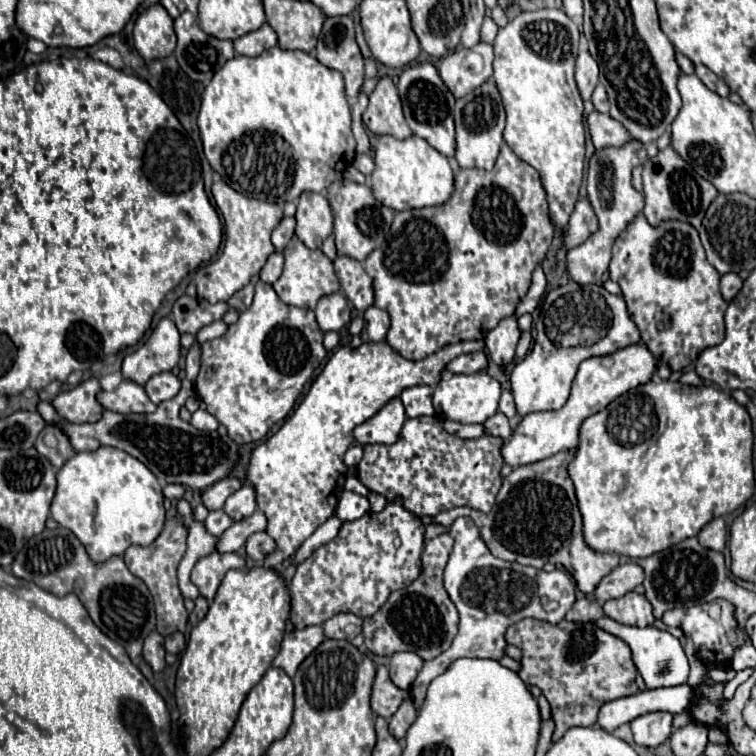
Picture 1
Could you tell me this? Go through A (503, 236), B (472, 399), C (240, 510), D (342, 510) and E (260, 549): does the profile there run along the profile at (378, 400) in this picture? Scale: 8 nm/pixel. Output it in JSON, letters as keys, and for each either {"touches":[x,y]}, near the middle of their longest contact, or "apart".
{"A":{"touches":[432,353]},"B":{"touches":[440,379]},"C":{"touches":[255,493]},"D":{"touches":[337,501]},"E":{"touches":[275,545]}}

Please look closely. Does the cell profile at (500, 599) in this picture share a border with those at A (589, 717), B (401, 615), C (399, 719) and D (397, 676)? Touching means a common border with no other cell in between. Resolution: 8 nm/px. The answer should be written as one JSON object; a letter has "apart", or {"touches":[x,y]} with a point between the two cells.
{"A":{"touches":[529,617]},"B":{"touches":[447,591]},"C":{"touches":[413,704]},"D":{"touches":[417,675]}}

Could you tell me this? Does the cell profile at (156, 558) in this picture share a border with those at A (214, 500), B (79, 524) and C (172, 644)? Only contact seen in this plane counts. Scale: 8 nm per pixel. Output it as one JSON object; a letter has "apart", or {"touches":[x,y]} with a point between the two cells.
{"A":"apart","B":{"touches":[150,543]},"C":{"touches":[174,633]}}

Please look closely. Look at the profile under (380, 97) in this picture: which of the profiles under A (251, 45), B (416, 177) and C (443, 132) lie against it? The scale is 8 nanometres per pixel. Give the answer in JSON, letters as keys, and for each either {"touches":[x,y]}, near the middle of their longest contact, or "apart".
{"A":"apart","B":{"touches":[393,136]},"C":{"touches":[402,110]}}

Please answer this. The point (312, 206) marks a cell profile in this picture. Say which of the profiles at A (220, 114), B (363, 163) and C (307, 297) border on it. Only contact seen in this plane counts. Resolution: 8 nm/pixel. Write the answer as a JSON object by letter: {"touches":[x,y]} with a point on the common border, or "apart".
{"A":{"touches":[309,191]},"B":"apart","C":{"touches":[305,244]}}

